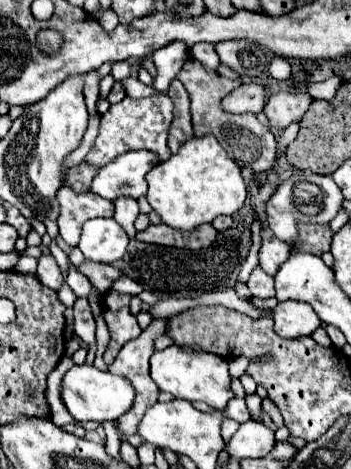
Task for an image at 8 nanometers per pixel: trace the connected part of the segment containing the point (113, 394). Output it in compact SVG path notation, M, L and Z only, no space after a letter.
M75 365L63 377L61 393L69 413L79 421L115 421L125 415L135 401L135 387L123 375L113 375L111 371L101 371L95 365Z

